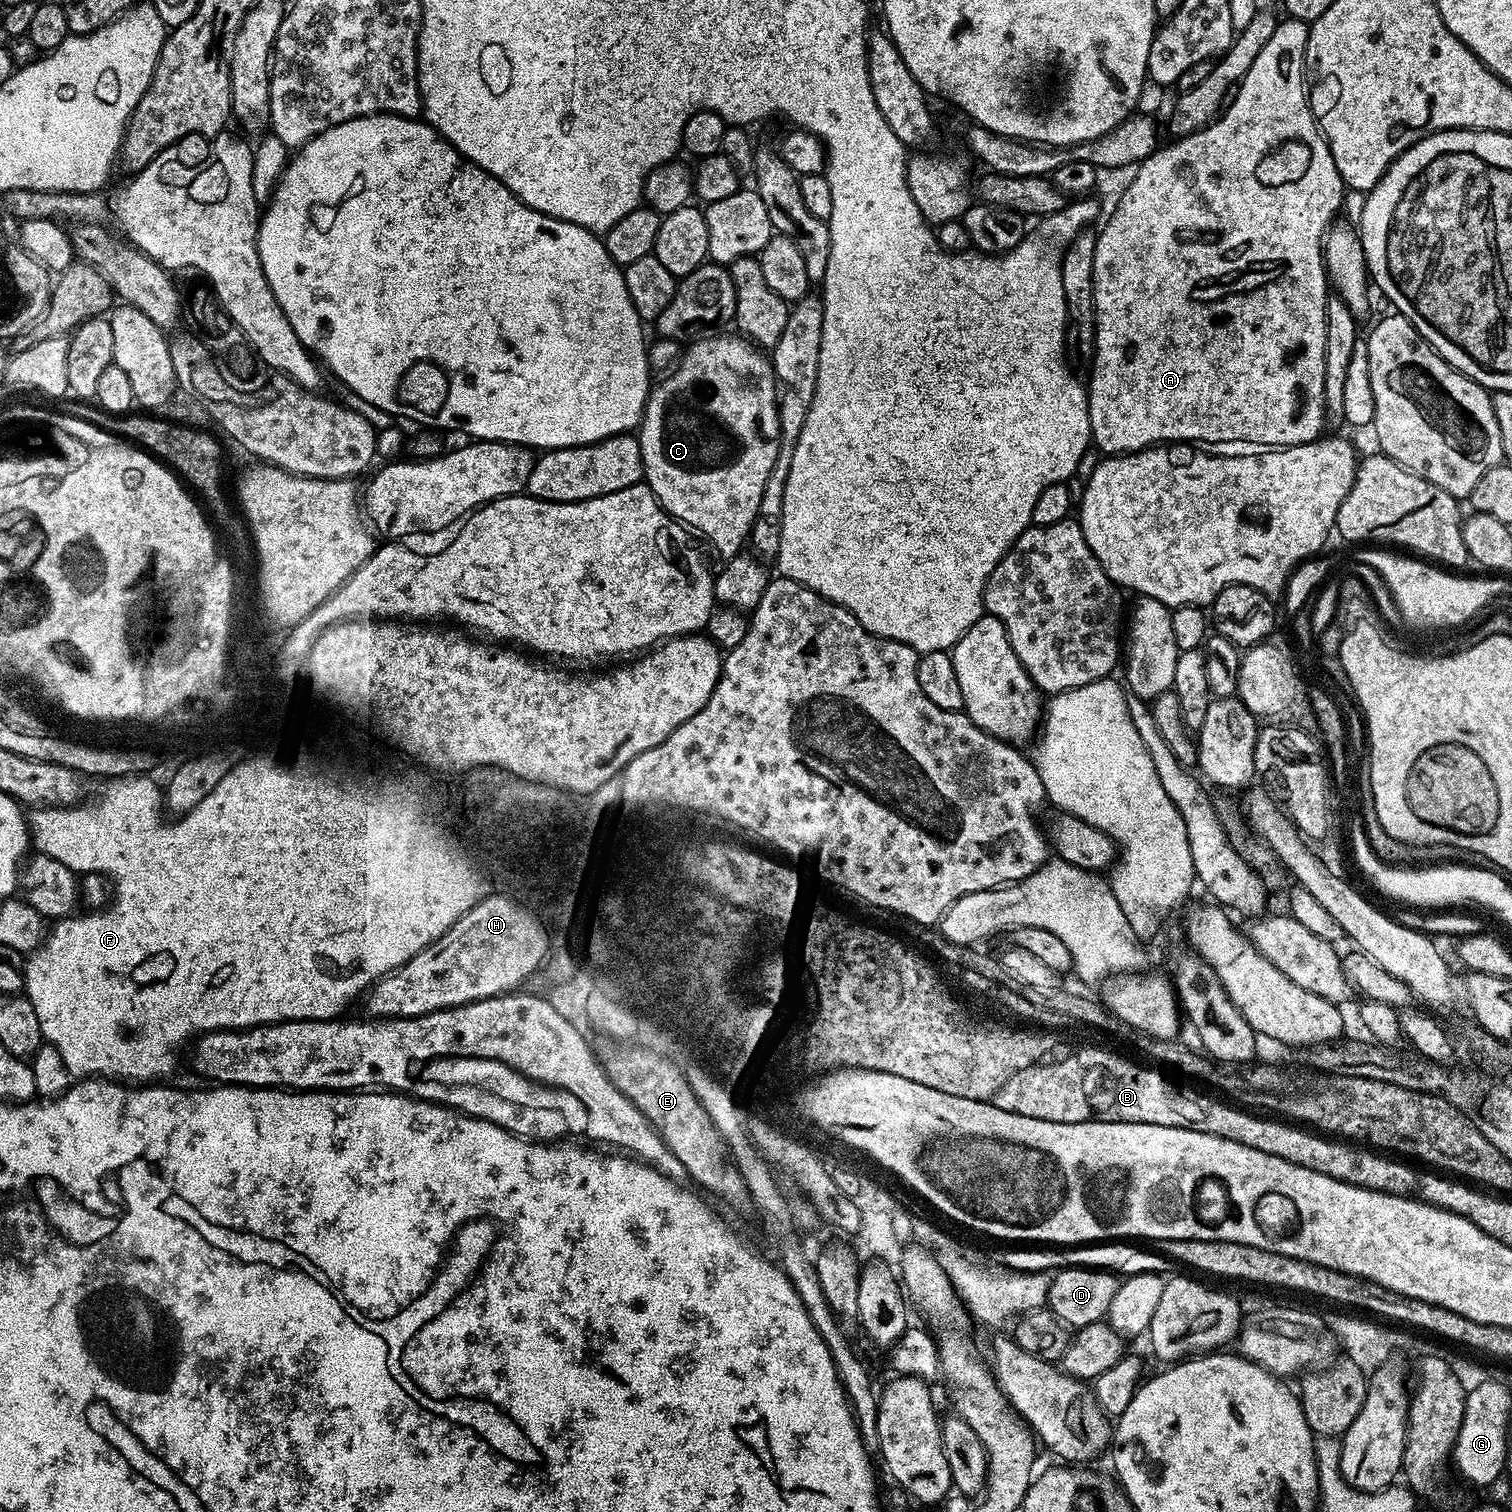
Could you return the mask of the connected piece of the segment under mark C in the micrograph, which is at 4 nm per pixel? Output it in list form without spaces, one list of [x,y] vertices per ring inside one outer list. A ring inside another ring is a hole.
[[[716,334],[705,336],[703,340],[693,340],[691,343],[687,345],[683,349],[682,355],[678,361],[678,363],[663,377],[664,380],[660,385],[653,387],[651,391],[648,393],[648,401],[646,402],[646,406],[644,407],[644,418],[640,422],[640,426],[638,429],[638,439],[640,442],[640,449],[642,450],[642,462],[644,463],[644,480],[650,486],[650,490],[656,496],[656,501],[661,504],[668,513],[668,515],[672,516],[675,520],[680,521],[681,524],[687,526],[689,529],[695,530],[697,528],[698,531],[701,532],[702,535],[705,536],[706,539],[709,540],[710,543],[713,544],[714,547],[717,548],[718,551],[724,555],[724,558],[731,558],[734,556],[741,555],[743,546],[745,547],[746,541],[749,539],[752,524],[756,521],[756,515],[758,514],[758,506],[762,502],[762,490],[766,490],[766,478],[770,478],[770,470],[774,470],[774,462],[778,458],[778,450],[780,449],[780,415],[776,413],[775,407],[769,406],[769,408],[756,408],[756,364],[752,360],[744,360],[747,358],[751,352],[754,352],[753,345],[749,343],[747,339],[744,338],[735,338],[736,340],[731,340],[730,337],[724,336],[728,334]]]

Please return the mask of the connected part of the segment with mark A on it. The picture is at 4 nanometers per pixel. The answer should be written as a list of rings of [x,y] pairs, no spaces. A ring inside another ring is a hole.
[[[1281,19],[1270,42],[1266,42],[1258,58],[1254,58],[1254,66],[1246,70],[1227,107],[1207,128],[1173,139],[1173,144],[1157,147],[1151,156],[1140,161],[1135,169],[1136,177],[1121,194],[1112,217],[1103,221],[1104,229],[1099,229],[1094,254],[1096,355],[1090,365],[1092,381],[1087,381],[1086,391],[1092,444],[1101,453],[1142,452],[1165,442],[1199,442],[1205,445],[1239,440],[1266,448],[1289,448],[1321,439],[1325,431],[1324,355],[1330,285],[1328,273],[1324,270],[1324,237],[1337,219],[1336,211],[1344,200],[1346,185],[1338,174],[1338,166],[1334,166],[1328,142],[1320,133],[1312,117],[1312,108],[1308,105],[1304,67],[1308,30],[1309,25],[1305,21]]]

